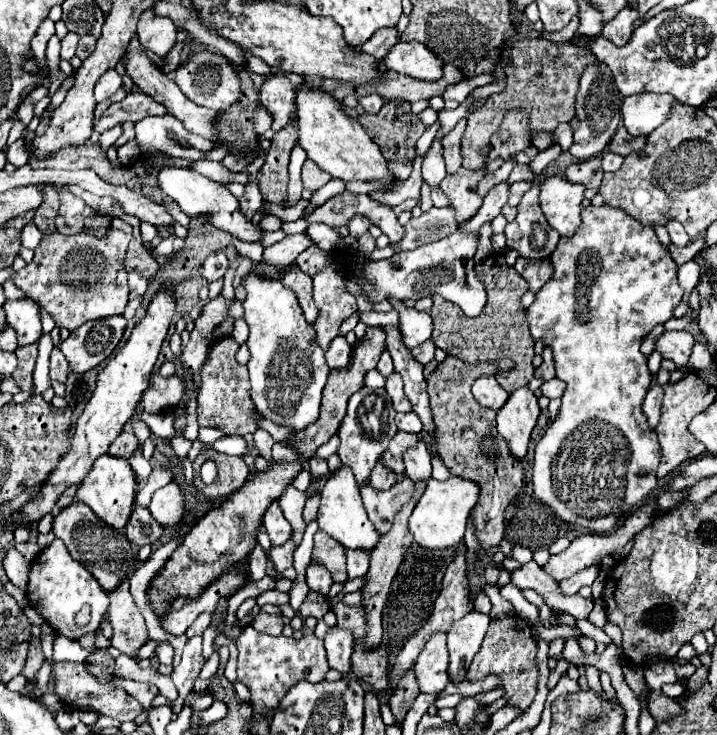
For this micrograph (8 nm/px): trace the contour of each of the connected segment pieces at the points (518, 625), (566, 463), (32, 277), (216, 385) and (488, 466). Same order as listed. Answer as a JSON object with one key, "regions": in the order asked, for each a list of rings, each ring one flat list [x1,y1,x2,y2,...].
{"regions":[[[520,617,510,619,494,619,490,621,488,633,482,641,480,651,476,653,466,681,474,683,478,679,484,679,486,675,498,675,502,679,502,689,506,691,506,699,510,705,520,707,522,711,530,707,534,695,536,695,536,683,538,683,538,671,536,671,536,641,532,639,532,631]],[[586,207,582,211,582,225,576,229,576,233,572,237,560,237,560,243,552,255,552,267,554,267,554,277,552,281,548,281,540,293,536,295,536,301,530,305,530,309,526,309,528,313,528,323,530,323,530,331,534,339,542,339,544,345,556,347,554,343,558,341,560,345,560,379,566,381,566,393,562,397,562,407,560,407,560,415,558,419,548,427,546,435,538,441,536,445,536,457,534,457,534,475,532,475,532,487,538,499,550,503,552,511,558,513,566,523,572,525,580,525,592,533,606,533,612,527,616,527,620,523,620,517,624,513,628,513,630,509,634,509,636,505,644,503,646,497,652,493,652,489,656,487,656,469,660,463,660,443,656,439,656,433,648,427,646,417,640,409,644,395,652,383,648,365,646,365,646,357,640,353,640,343,642,339,654,329,656,323,666,323,672,317,674,307,682,301,682,289,678,287,678,279,676,279,676,265,670,257,670,253,658,243,658,237,654,233,654,229,648,229,646,225,638,223,636,219,628,217,622,209,616,207]],[[110,229,110,233,104,239,96,239,90,235,44,235,42,243,34,249,34,259,22,271,18,271,14,283,28,297,38,301,54,317,54,321,58,321,58,327,66,327,68,331,78,329,82,323,90,319,122,315,128,303,128,281,122,261,130,239,132,237,120,229]],[[226,337,212,347,210,359,202,369,202,385,198,391,198,425,200,427,216,427,226,435,248,435,258,429,258,423,252,419,252,411,256,409,250,399,250,381,248,369,236,361,238,343,234,337]],[[446,357,436,371,428,377,428,395,432,421,436,425,436,449,444,465,452,475,462,475,472,479,482,487,482,499,472,511,472,525,476,529,476,539,482,551,496,547,504,535,504,511,508,503,518,495,524,479,522,463,508,453,508,443,496,433,496,411,482,407,470,393,472,383,480,375,496,375,498,371,510,371,514,363,500,359,494,363,464,363,456,357]]]}

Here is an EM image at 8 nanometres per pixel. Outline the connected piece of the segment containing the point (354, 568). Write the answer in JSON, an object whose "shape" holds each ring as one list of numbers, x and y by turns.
{"shape":[[348,549,346,557,348,557,348,577,350,579,362,577,368,573,370,553,364,553,364,549]]}

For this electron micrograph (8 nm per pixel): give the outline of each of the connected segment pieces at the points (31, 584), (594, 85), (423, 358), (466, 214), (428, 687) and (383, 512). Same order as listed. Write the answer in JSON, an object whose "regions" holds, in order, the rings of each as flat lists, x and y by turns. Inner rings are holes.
{"regions":[[[54,539,46,549,42,549,38,553,38,557,32,561,30,567,30,581,28,581,28,589,26,589,30,607,34,607,38,611,38,615,44,617,44,621,58,633,64,635,68,639,78,641,82,635,86,633,94,633,96,627,100,625,102,617,108,611,108,595,104,593,104,589,100,589,98,581,92,577,92,573,88,573,80,563,76,563,70,555,68,549,64,547,64,543,60,539],[90,605,92,607,92,619,86,627,78,627,74,623,74,615,84,607]],[[596,61,596,63,588,65,584,75,580,77,580,87,578,87,578,95,576,95,576,119,580,121,580,125,574,129,574,143,570,147,570,153,578,161,598,157,610,143,610,139,616,133,618,123,620,123,622,97,620,97,620,91,616,89,612,73,604,73,604,71,606,71,606,65,602,61]],[[428,339,428,341,424,341,422,345,414,347,414,349,412,349,412,355,414,355,414,359,420,361,420,363,430,363,430,361,434,359,434,351,436,351,436,345,434,345,432,339]],[[486,167,480,171,470,171,470,169,460,169,454,175,446,175,444,181,438,185,446,197,450,199,448,207,456,211,456,221,464,223,476,215,476,209,480,209,482,199,476,193,478,181,484,177]],[[434,633,416,661,416,677,422,693,442,693,448,685,446,633]],[[402,477,388,491,376,491,370,485,366,485,362,489,364,509,368,513,368,519,376,525,376,531,380,535,384,535,384,533,390,531,394,515,412,497,412,493,414,493,414,481,410,477]]]}

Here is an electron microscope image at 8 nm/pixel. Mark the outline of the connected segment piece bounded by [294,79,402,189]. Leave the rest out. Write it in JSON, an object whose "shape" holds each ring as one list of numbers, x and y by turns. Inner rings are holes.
{"shape":[[298,81,294,85,296,93,296,115,298,115,298,145,308,153,308,157,332,177,342,181,384,181,386,187,396,187,402,181,394,181,386,169,386,159,382,157,378,145,366,135,364,127,356,119,348,117,342,103,330,93,316,89,308,81]]}

